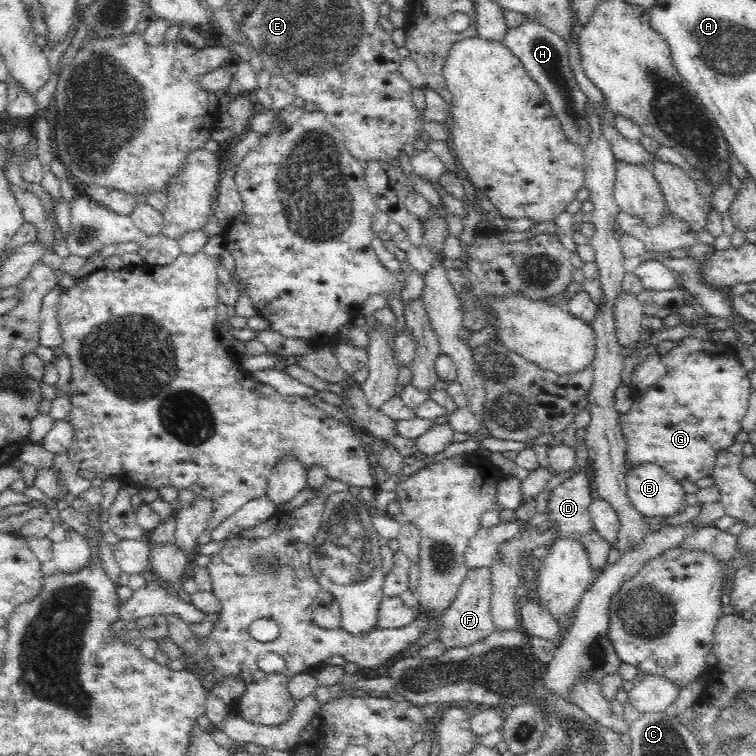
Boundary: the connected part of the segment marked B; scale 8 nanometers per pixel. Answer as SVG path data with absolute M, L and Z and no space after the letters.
M624 462L624 478L629 502L645 518L678 515L686 506L684 501L686 493L682 485L657 464L644 463L631 466Z

